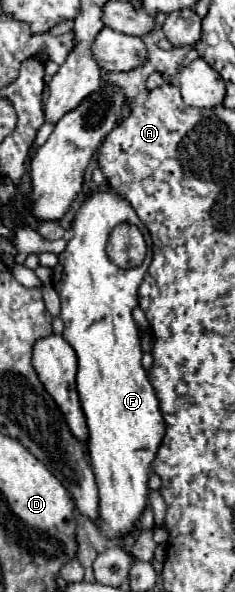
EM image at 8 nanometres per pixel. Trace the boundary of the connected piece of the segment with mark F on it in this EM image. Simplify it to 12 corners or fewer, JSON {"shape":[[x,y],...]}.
{"shape":[[105,184],[53,268],[79,370],[97,526],[135,530],[163,416],[131,316],[147,264],[107,258]]}

